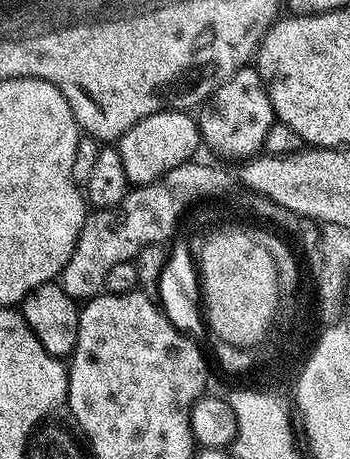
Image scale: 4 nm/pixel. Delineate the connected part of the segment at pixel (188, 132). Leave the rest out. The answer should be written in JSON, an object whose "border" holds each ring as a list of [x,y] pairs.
{"border":[[[171,110],[157,112],[132,126],[117,141],[120,158],[124,158],[124,174],[128,174],[131,185],[145,186],[155,183],[166,176],[176,166],[191,163],[195,159],[194,151],[200,145],[198,121],[189,111]]]}

